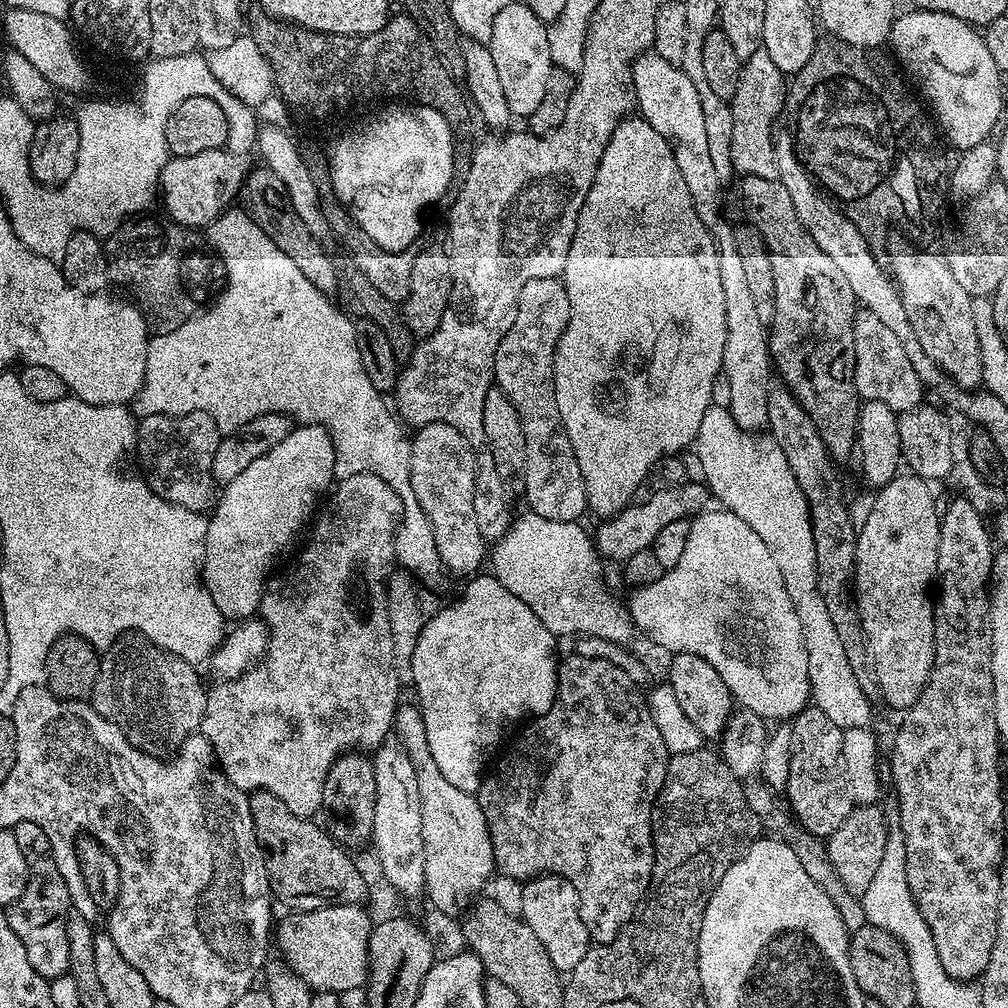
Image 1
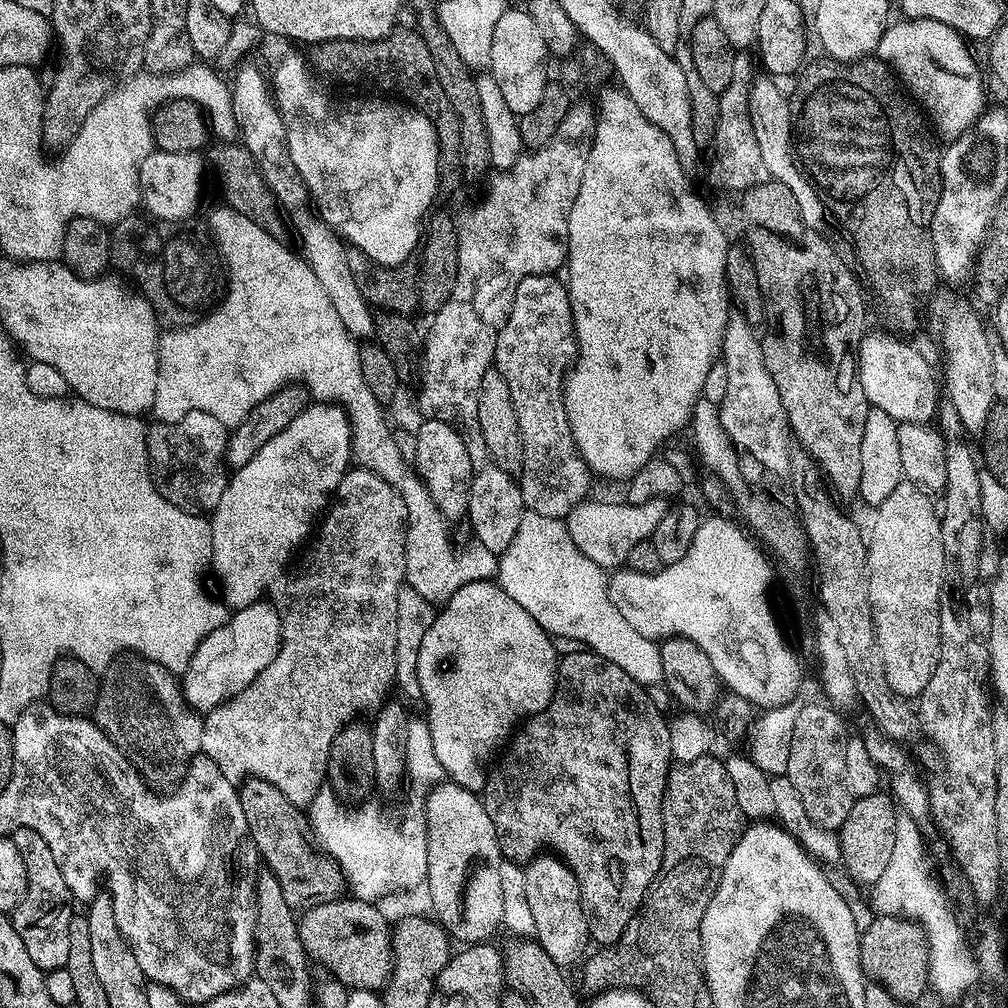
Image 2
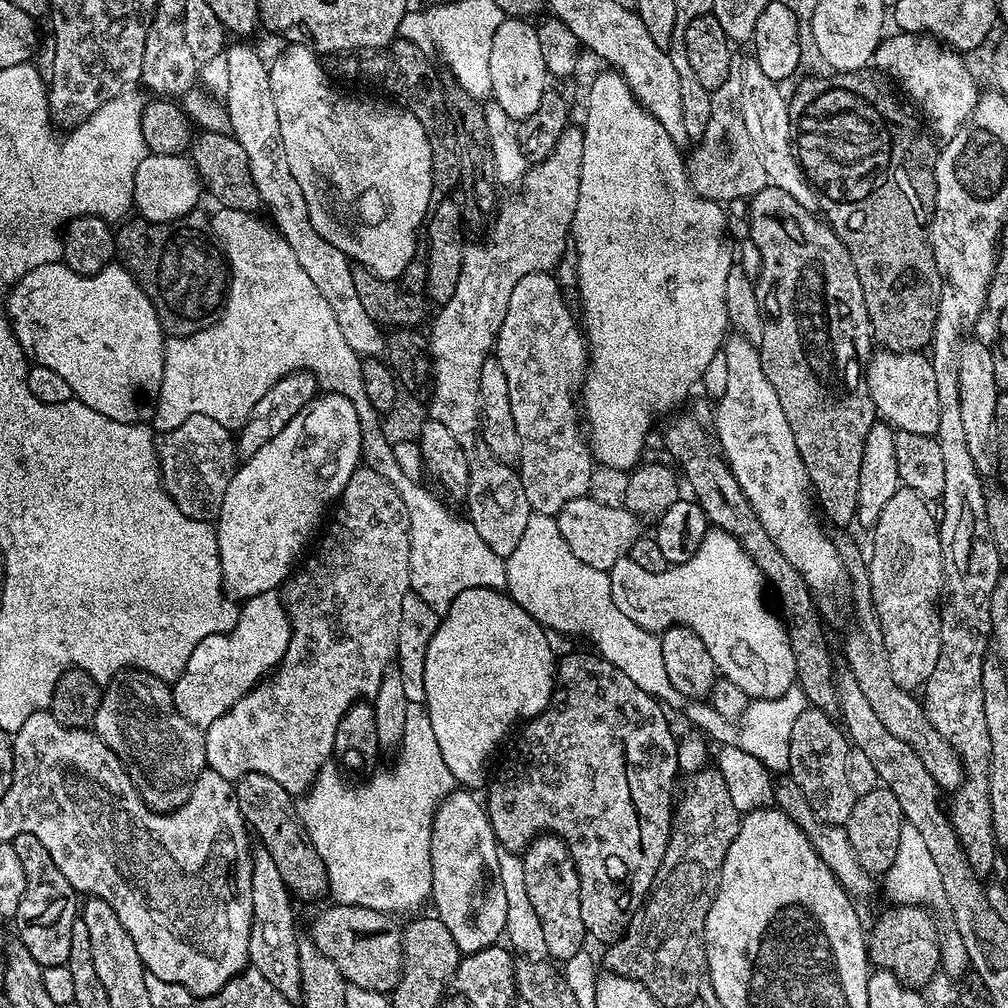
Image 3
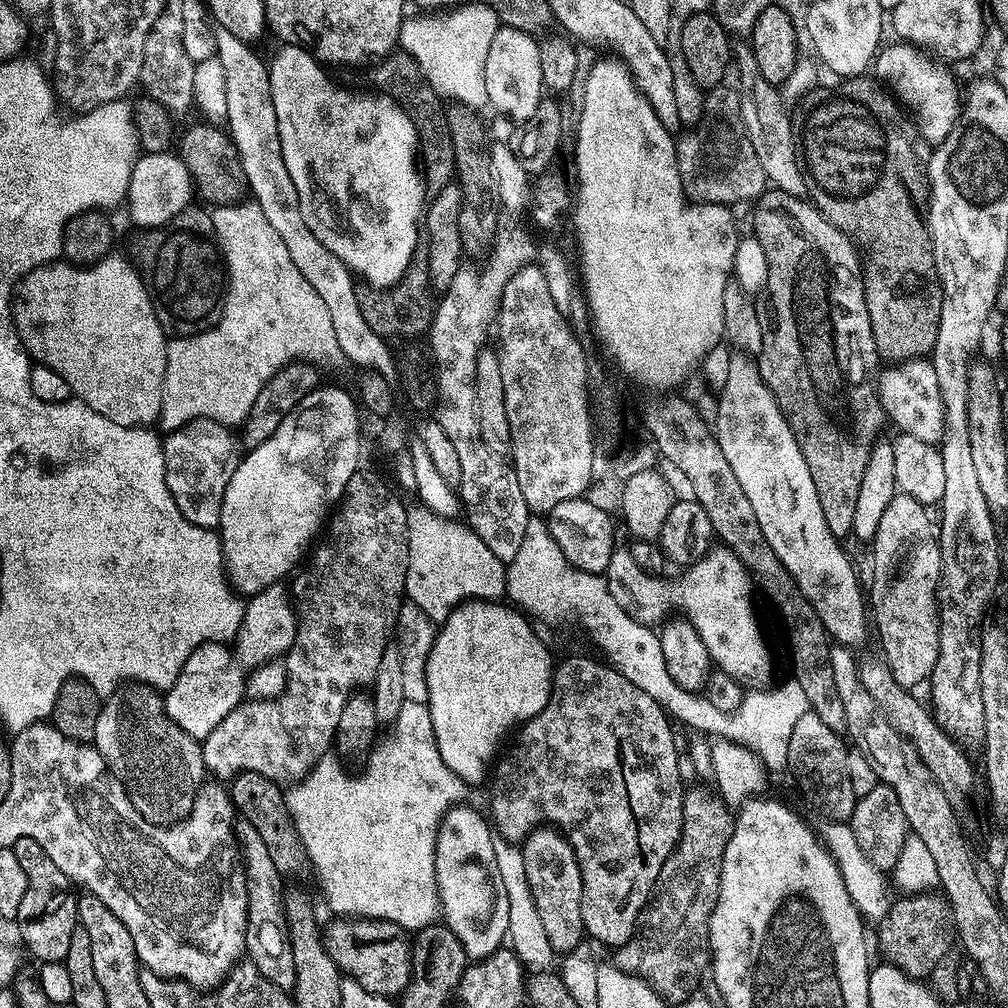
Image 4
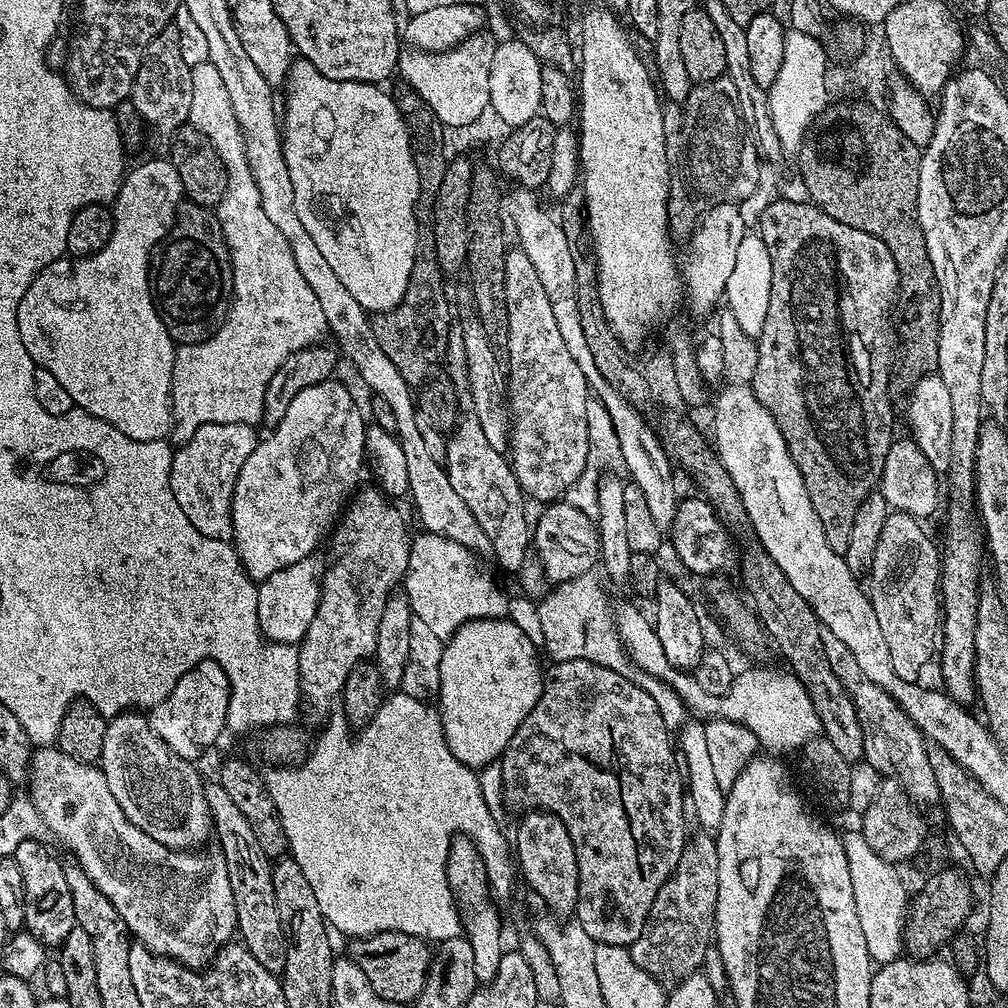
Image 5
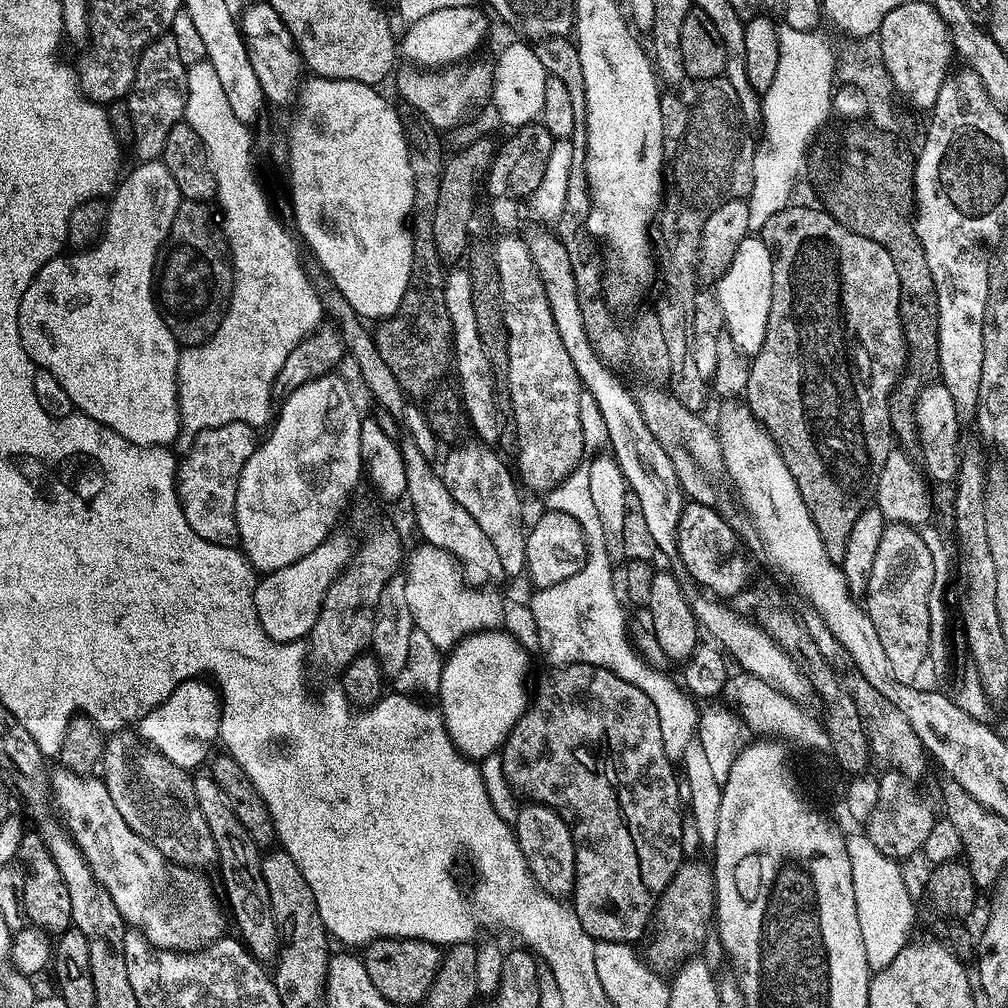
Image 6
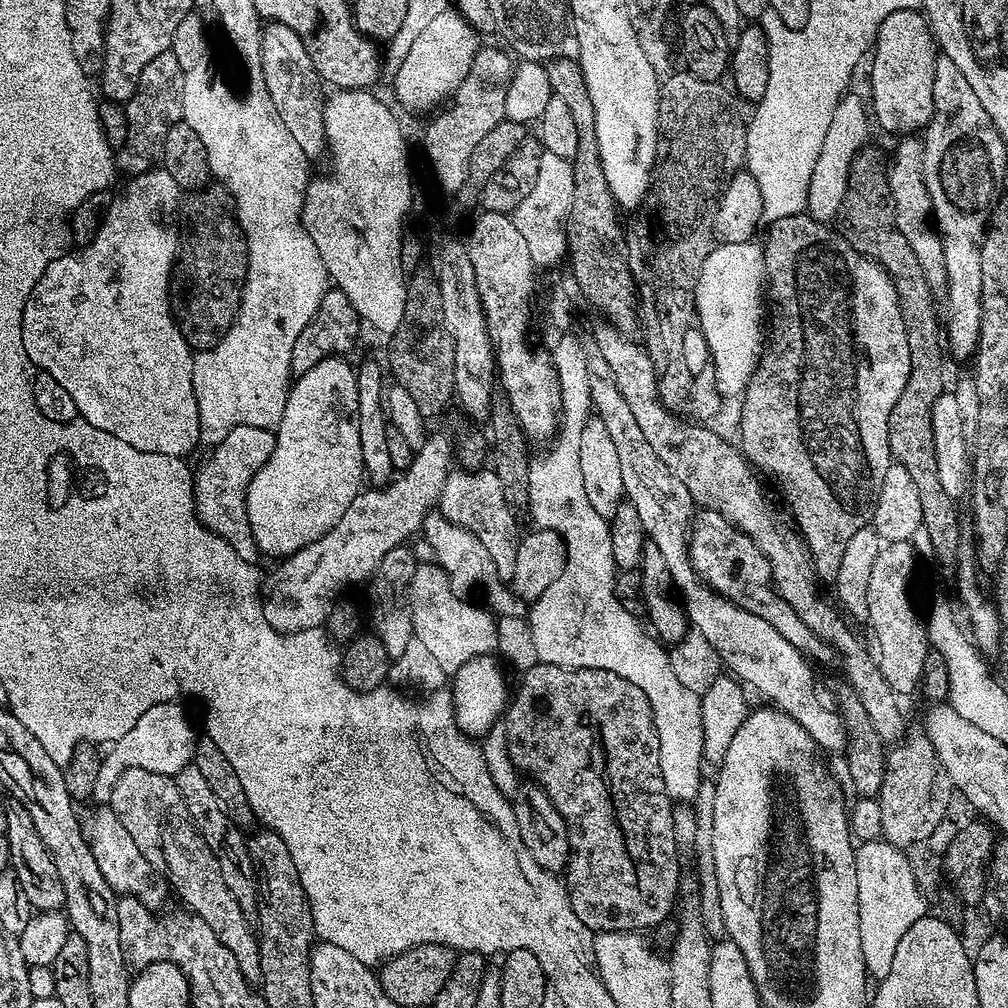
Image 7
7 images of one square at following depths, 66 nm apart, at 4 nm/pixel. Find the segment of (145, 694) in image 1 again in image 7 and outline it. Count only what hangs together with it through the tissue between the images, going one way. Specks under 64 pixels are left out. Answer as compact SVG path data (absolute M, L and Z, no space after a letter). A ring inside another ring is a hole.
M128 769L114 786L110 807L118 822L126 828L126 834L130 834L138 850L142 850L146 862L168 881L175 895L177 892L184 899L183 907L214 930L218 942L234 954L245 978L250 982L259 981L260 941L257 933L248 929L249 917L225 885L218 860L192 823L175 779L150 770Z

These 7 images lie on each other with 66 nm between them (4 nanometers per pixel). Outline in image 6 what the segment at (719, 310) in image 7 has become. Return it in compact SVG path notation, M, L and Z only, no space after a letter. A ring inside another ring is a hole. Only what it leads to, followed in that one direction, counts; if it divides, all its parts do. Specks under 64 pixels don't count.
M750 234L734 250L720 281L716 284L716 304L724 319L723 331L733 339L734 346L745 357L751 358L766 338L766 322L770 318L772 297L772 252L759 235Z

